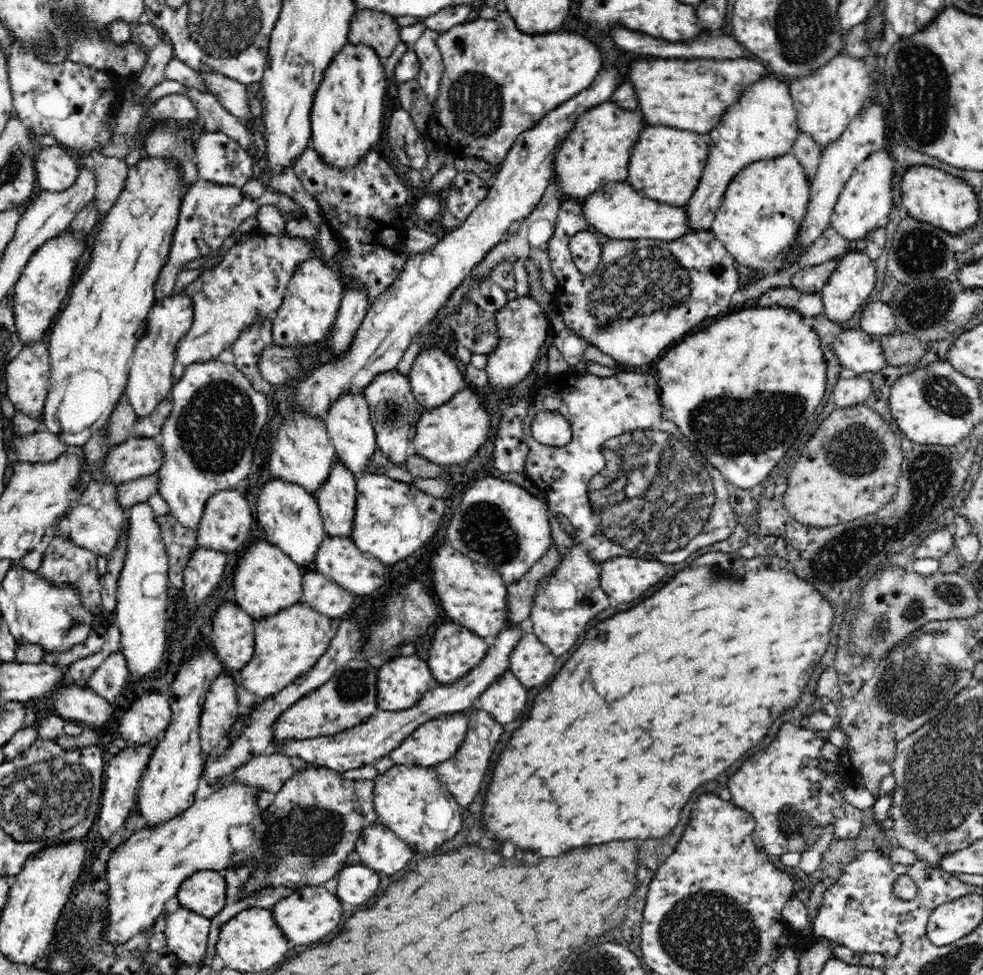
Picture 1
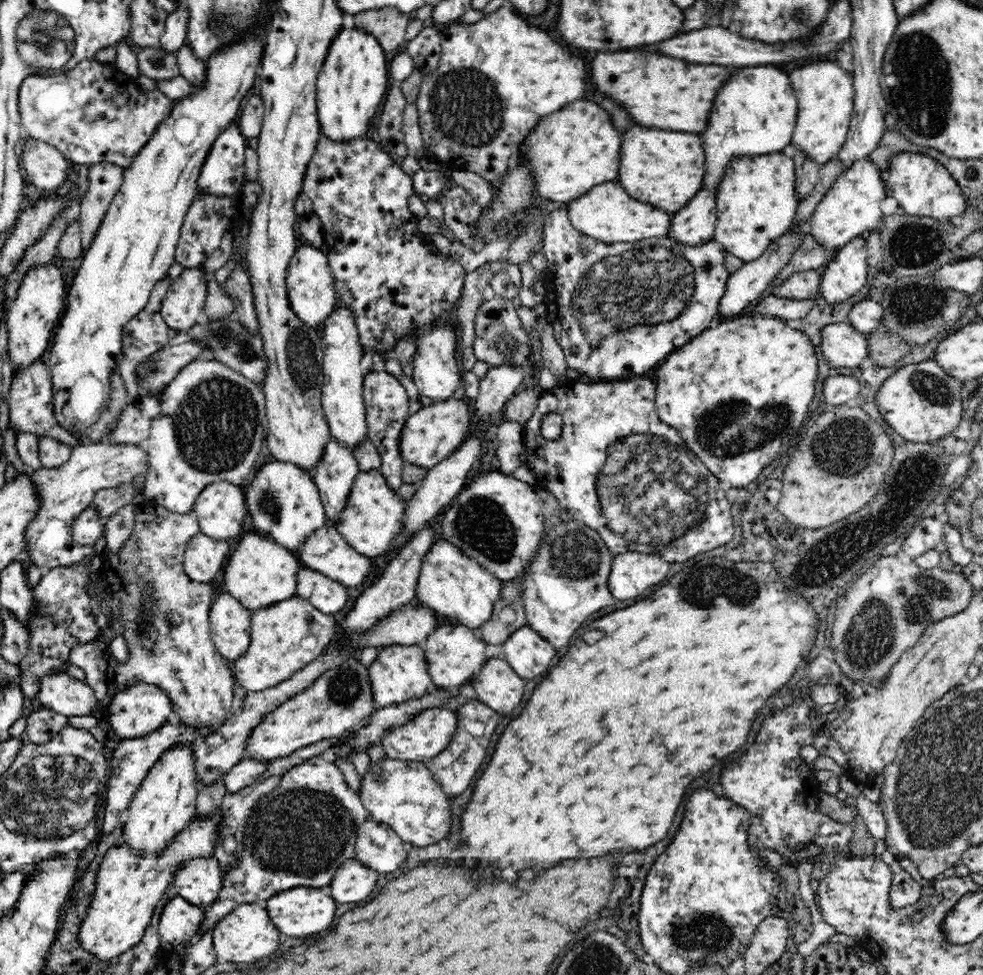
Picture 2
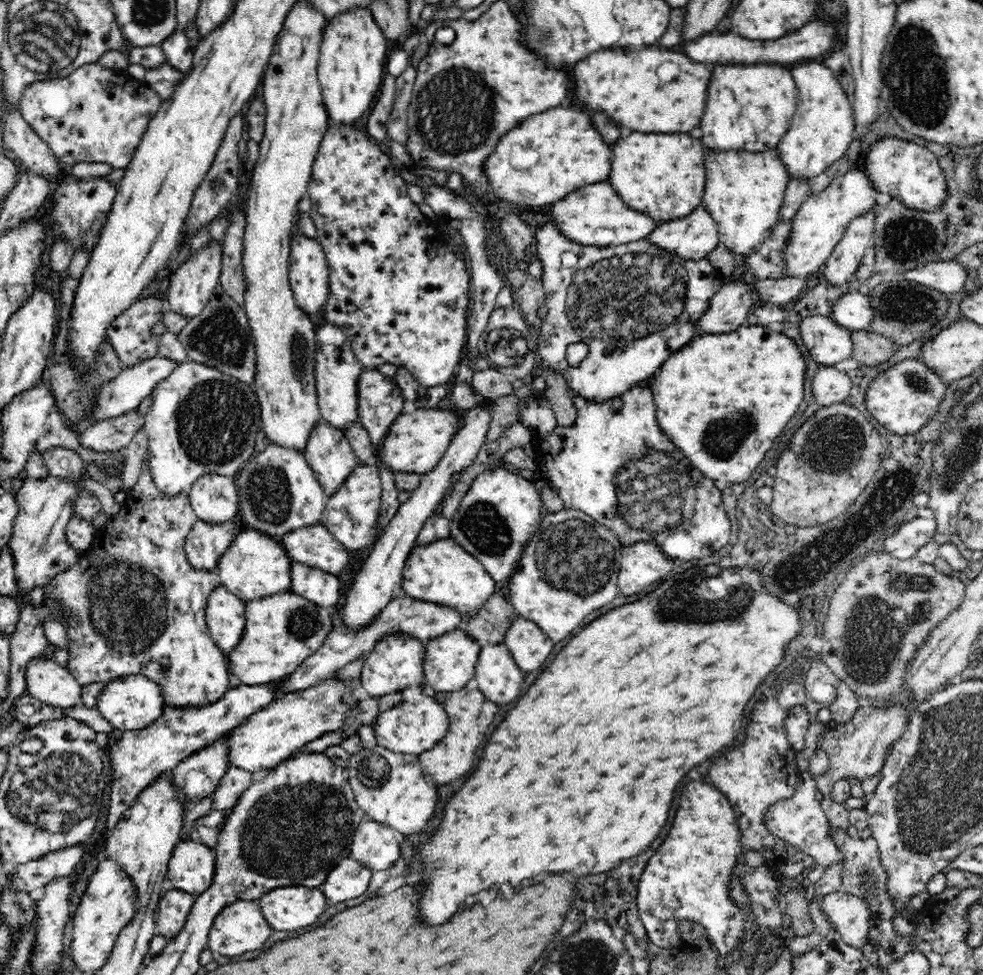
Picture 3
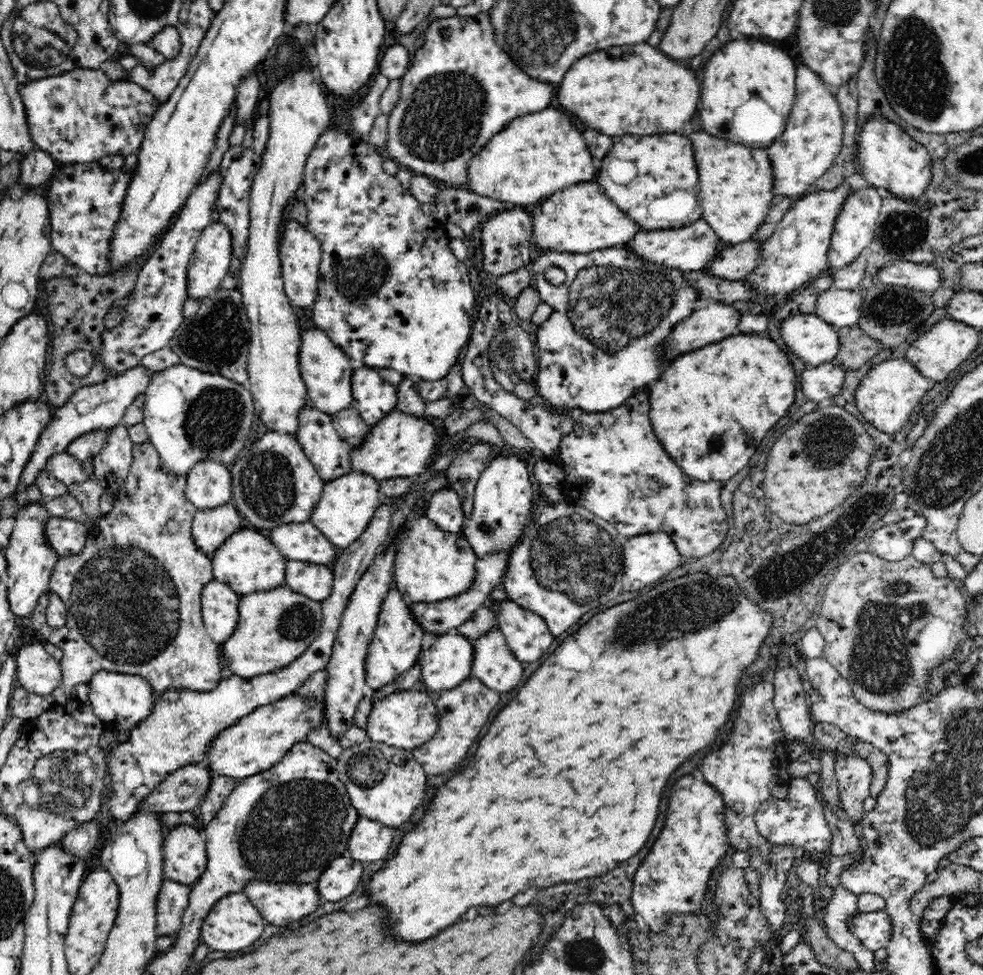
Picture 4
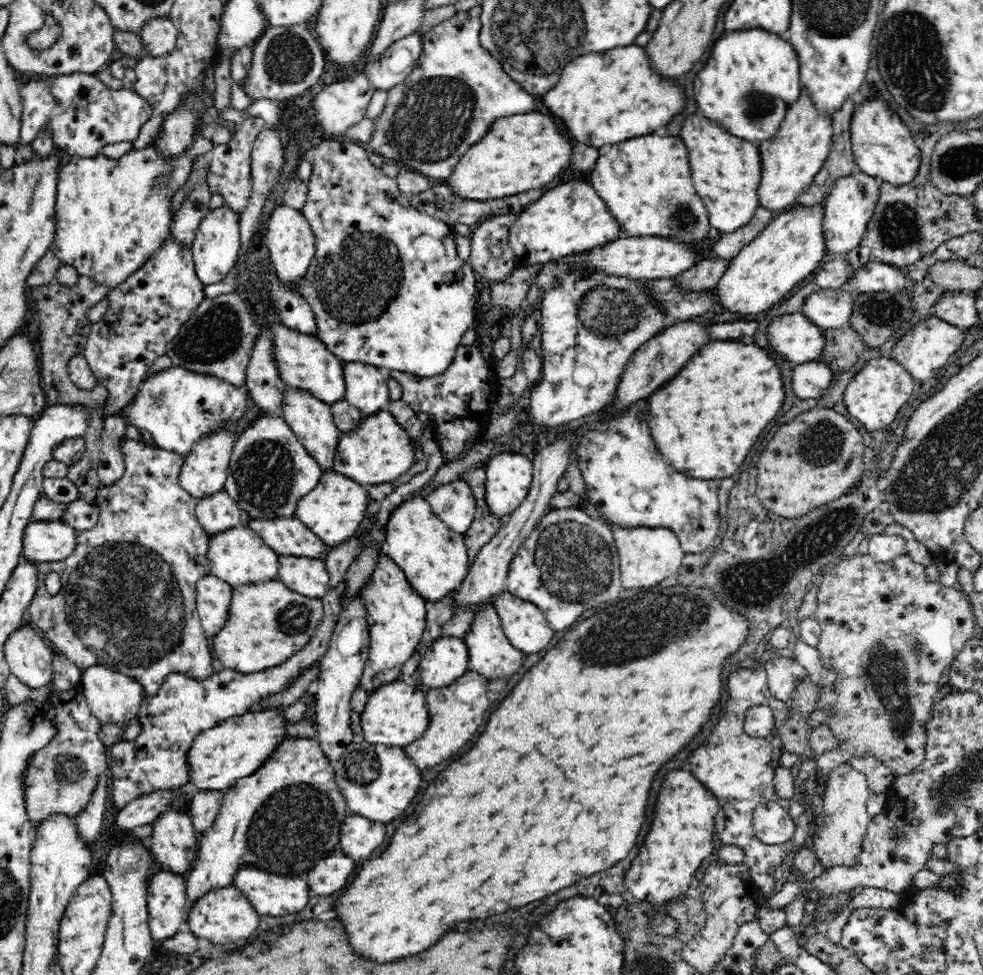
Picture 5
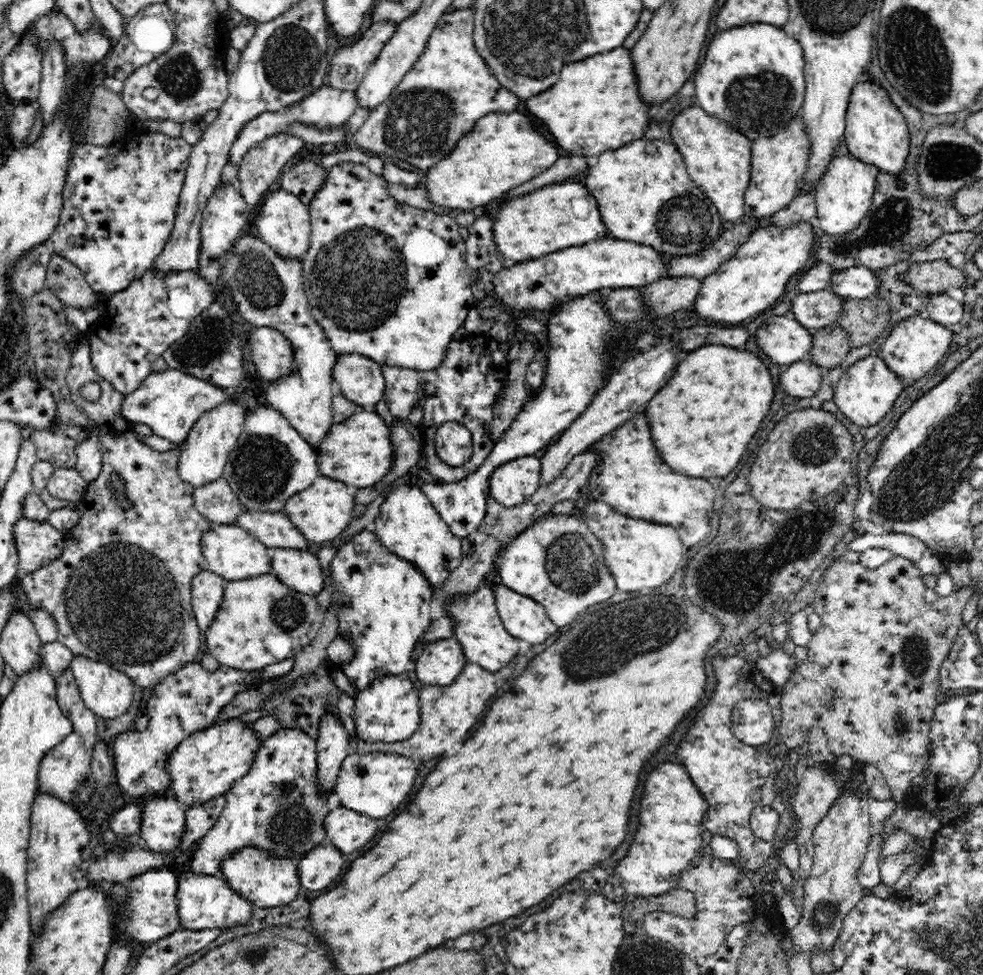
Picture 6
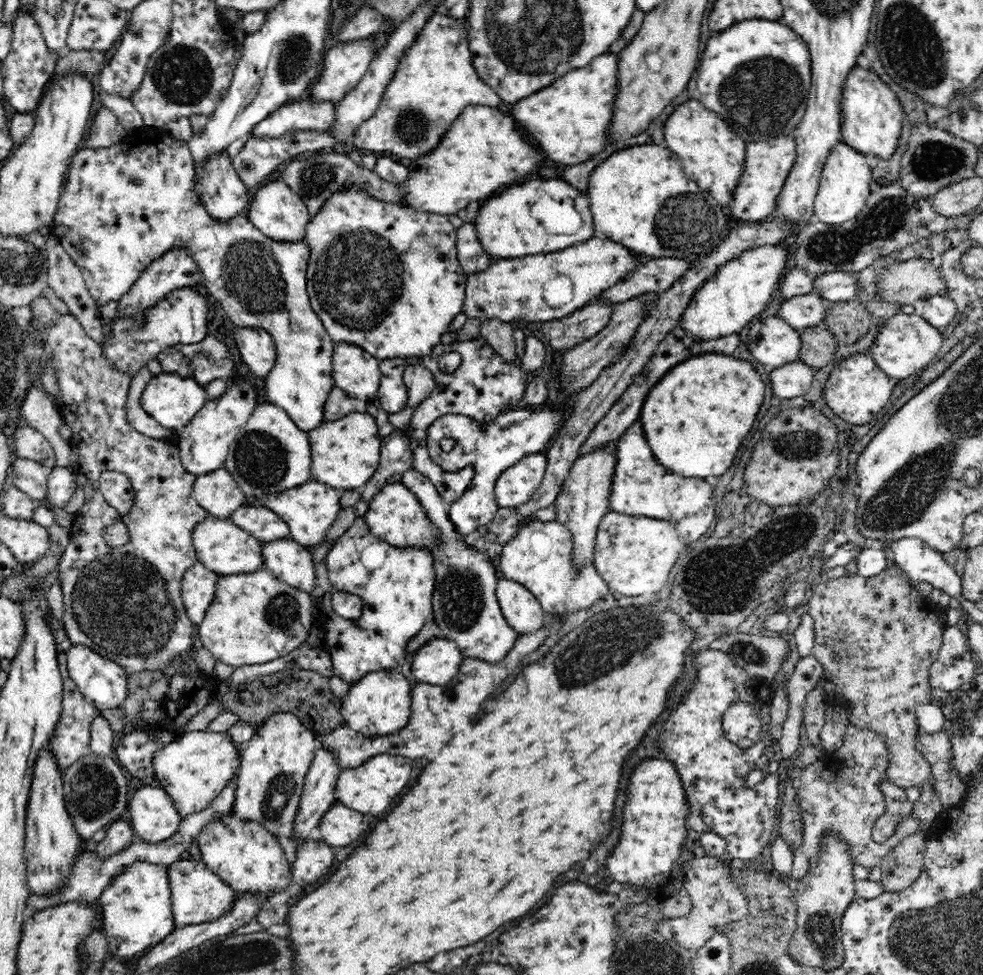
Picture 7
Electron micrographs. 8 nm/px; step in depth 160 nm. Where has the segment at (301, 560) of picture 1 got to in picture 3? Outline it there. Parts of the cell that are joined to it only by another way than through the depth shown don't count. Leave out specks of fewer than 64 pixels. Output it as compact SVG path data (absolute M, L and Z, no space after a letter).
M272 444L247 461L235 477L240 496L239 518L245 527L279 539L292 530L318 525L327 496L303 453L286 445Z

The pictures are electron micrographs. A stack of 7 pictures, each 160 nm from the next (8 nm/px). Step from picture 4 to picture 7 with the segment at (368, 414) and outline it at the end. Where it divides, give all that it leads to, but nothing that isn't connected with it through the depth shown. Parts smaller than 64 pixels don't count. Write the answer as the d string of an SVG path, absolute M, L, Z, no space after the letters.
M336 341L333 346L332 376L336 387L346 391L351 398L358 400L372 401L377 397L379 377L379 359L366 352L356 344L349 341Z

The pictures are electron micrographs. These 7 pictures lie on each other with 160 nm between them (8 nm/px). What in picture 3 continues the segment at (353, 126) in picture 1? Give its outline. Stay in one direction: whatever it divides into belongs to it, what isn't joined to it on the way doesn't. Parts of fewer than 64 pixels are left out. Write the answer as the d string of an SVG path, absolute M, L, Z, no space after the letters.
M356 5L327 20L322 32L317 79L322 87L322 96L325 100L325 108L328 109L330 122L354 126L356 120L360 120L371 110L386 75L384 63L389 55L386 46L388 46L388 39L377 25L377 21L373 19L373 13L368 6Z

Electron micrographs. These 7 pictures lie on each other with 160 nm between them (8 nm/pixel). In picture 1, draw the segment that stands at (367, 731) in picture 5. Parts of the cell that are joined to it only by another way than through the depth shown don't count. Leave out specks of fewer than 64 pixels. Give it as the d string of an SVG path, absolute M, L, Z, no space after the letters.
M452 712L440 714L420 724L418 728L398 744L398 748L391 749L389 757L396 765L408 765L418 767L434 767L436 764L442 764L449 757L454 756L455 750L463 742L466 736L468 719L466 712Z

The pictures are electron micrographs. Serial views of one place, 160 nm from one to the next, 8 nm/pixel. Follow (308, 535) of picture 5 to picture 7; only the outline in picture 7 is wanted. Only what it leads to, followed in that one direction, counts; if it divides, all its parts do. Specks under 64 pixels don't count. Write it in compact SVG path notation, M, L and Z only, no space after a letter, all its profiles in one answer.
M247 502L230 514L230 521L261 543L290 538L287 524L274 511L261 504Z

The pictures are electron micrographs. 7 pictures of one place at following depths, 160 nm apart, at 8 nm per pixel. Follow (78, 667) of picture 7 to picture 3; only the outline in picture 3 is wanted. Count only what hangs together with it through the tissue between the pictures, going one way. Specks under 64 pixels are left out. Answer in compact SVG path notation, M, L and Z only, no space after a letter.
M124 676L114 681L107 682L104 692L98 698L97 710L113 728L122 731L138 730L146 728L156 721L162 714L165 701L162 697L162 689L146 676Z

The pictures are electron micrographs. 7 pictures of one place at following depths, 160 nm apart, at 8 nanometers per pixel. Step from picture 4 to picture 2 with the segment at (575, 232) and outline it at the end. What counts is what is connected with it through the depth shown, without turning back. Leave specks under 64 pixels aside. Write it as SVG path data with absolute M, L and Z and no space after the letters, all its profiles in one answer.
M616 183L598 184L587 194L581 195L563 207L566 208L568 220L575 231L604 244L666 238L674 216L668 215L666 211L650 208L650 204L638 204L638 200L630 200L626 190Z

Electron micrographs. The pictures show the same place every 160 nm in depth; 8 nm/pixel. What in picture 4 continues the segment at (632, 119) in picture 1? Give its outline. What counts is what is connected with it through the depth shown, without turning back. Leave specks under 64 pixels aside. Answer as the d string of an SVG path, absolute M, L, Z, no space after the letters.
M546 108L542 112L518 116L506 130L492 136L486 148L479 149L468 162L468 184L463 187L474 194L528 209L528 206L546 201L554 192L568 188L570 184L588 182L594 176L594 160L582 132L564 112Z

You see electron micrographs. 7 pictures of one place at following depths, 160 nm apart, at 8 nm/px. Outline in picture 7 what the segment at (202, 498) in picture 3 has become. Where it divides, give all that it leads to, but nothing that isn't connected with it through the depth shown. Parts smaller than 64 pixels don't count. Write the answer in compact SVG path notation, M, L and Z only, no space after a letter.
M230 383L227 388L228 390L220 397L208 400L196 416L176 435L181 463L195 477L225 466L229 446L257 406L256 392L250 384Z

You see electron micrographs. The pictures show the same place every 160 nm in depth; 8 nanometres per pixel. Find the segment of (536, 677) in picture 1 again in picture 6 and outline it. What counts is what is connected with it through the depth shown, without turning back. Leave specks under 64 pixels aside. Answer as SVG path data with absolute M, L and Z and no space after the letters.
M495 585L495 603L502 624L512 637L528 644L542 644L559 631L538 601L514 592L506 585Z

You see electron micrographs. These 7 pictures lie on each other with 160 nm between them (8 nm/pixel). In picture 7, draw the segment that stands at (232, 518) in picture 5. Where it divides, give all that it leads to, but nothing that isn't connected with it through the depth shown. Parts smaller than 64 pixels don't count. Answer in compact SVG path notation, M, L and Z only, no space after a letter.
M225 466L196 476L193 484L193 497L202 508L207 510L210 516L229 520L230 514L235 509L248 502L242 489L236 484L233 476L227 471Z

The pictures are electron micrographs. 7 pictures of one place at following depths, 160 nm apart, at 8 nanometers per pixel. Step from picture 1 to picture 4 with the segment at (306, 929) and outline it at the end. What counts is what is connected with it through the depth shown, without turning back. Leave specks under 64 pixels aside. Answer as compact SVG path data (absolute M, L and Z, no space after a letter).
M255 879L243 885L243 892L266 923L274 926L284 926L312 914L321 898L313 883L270 883Z

